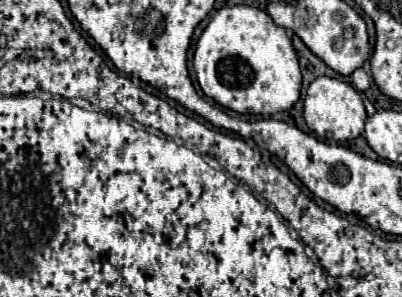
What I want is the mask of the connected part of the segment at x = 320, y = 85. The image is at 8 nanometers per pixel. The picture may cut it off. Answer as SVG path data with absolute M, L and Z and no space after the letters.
M321 76L309 84L303 116L311 132L315 132L323 140L333 138L337 142L347 142L357 138L363 132L367 120L367 112L359 92L349 82L327 78L327 76Z

